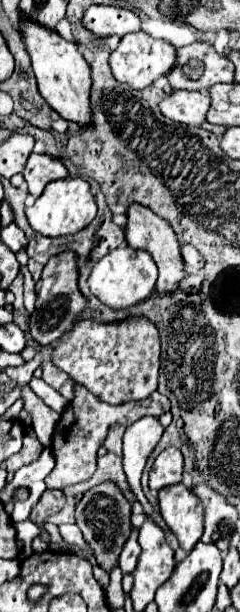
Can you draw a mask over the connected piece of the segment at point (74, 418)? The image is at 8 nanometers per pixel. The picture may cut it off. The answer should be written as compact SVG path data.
M75 384L75 398L67 404L67 408L61 414L61 420L53 432L51 450L55 456L55 468L45 478L47 488L65 488L65 486L73 486L73 484L89 480L97 468L97 450L103 446L107 432L113 424L131 426L133 422L137 422L143 416L161 416L169 410L171 410L169 398L159 392L153 392L145 400L109 406L105 402L99 402L85 386Z

